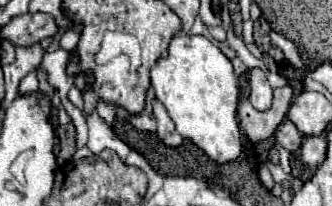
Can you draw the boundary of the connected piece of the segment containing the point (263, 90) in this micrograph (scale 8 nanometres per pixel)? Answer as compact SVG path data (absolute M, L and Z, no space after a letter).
M260 68L250 70L250 102L256 110L268 110L272 104L272 86Z

